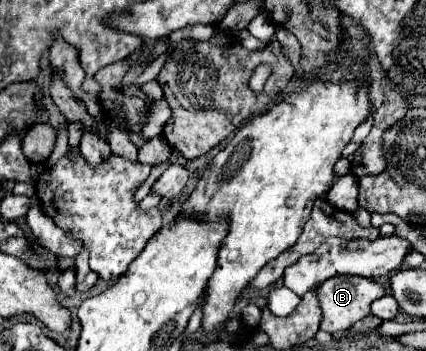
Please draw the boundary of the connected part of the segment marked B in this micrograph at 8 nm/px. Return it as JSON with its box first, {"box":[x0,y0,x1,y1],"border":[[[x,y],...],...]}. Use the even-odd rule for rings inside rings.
{"box":[319,275,385,335],"border":[[[339,275],[339,277],[327,279],[323,285],[319,285],[319,301],[321,301],[321,309],[323,309],[321,329],[331,335],[351,329],[353,323],[357,323],[359,319],[363,319],[371,313],[369,311],[371,303],[383,295],[385,295],[385,289],[375,279],[353,277],[353,275]]]}

